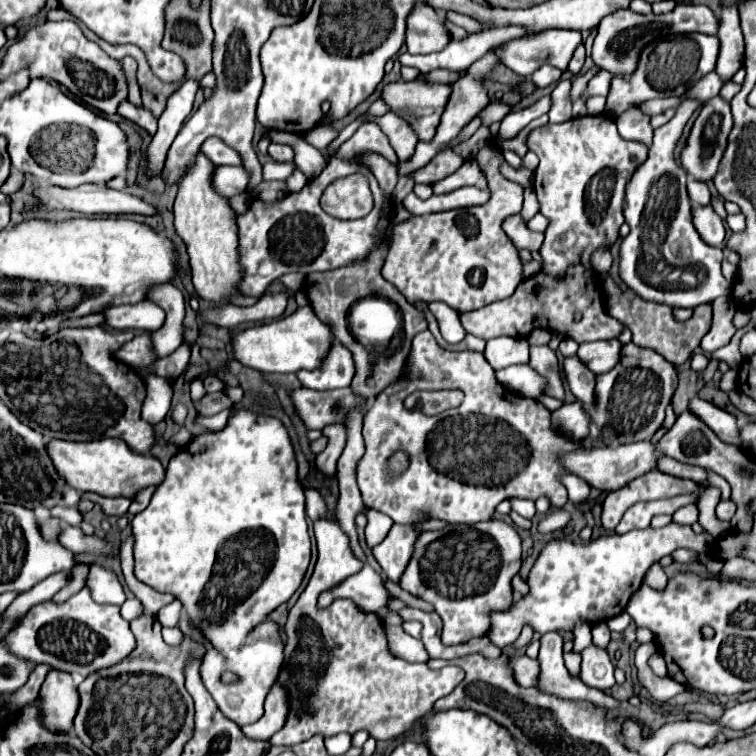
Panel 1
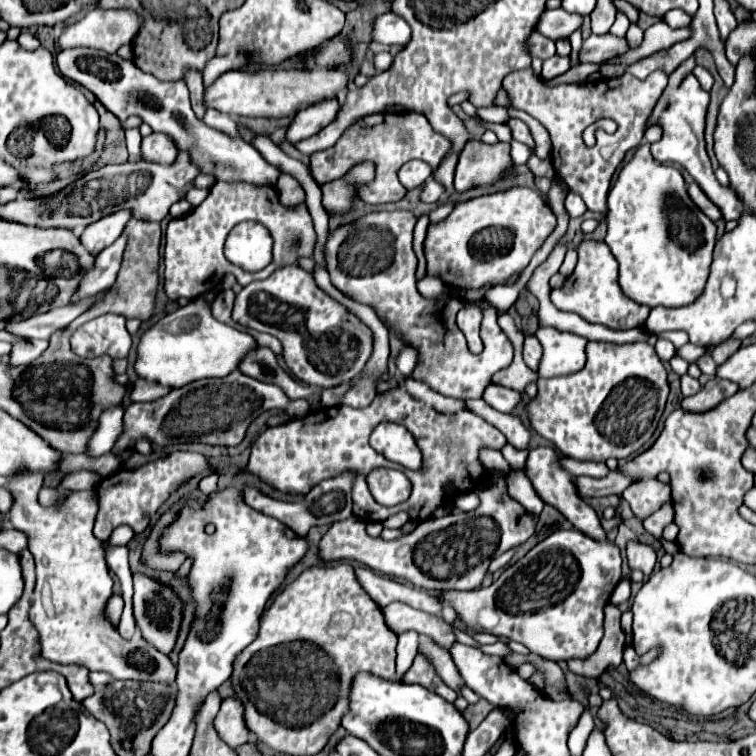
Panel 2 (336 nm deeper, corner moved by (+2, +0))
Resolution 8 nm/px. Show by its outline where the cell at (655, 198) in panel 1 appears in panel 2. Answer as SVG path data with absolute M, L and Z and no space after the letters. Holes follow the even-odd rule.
M642 143L634 159L624 165L616 185L608 195L608 233L606 245L618 261L618 285L622 293L648 307L684 307L694 303L706 285L716 243L716 225L692 203L686 193L686 183L676 167L662 165L650 155L650 145Z

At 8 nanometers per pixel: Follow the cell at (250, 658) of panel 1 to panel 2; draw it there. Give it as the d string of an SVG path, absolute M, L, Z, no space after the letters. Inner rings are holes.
M236 697L222 701L220 711L214 717L214 729L218 737L232 749L238 749L246 741L250 741L250 731L246 729L246 721L242 717L242 705L238 705Z

